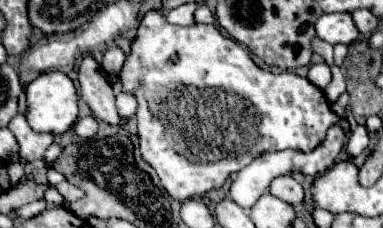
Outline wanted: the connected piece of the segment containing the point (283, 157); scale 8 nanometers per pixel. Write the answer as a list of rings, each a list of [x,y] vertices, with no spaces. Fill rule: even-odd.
[[[333,125],[333,127],[329,127],[327,137],[313,151],[309,151],[309,153],[295,151],[295,149],[285,149],[285,151],[275,151],[275,153],[263,153],[263,155],[259,155],[245,169],[241,169],[239,173],[235,173],[233,183],[231,183],[231,199],[237,205],[241,205],[241,207],[251,209],[255,205],[255,201],[269,189],[269,183],[275,177],[279,177],[279,175],[295,175],[295,173],[317,175],[317,173],[327,171],[329,167],[333,167],[337,155],[341,153],[341,149],[345,145],[345,139],[347,139],[347,133],[339,125]]]

